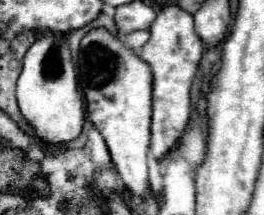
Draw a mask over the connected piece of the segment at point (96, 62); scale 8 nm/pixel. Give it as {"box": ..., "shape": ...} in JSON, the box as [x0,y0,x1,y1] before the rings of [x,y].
{"box":[78,29,152,199],"shape":[[[92,29],[84,35],[78,55],[80,87],[88,101],[88,119],[104,137],[116,173],[124,187],[140,199],[150,193],[148,149],[150,149],[150,115],[152,115],[152,73],[150,67],[132,55],[118,37],[106,29]]]}

